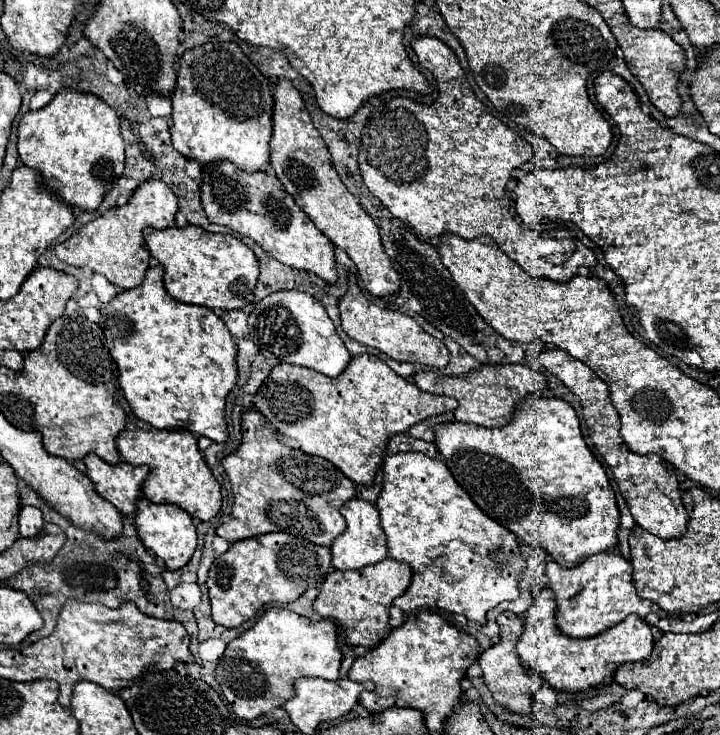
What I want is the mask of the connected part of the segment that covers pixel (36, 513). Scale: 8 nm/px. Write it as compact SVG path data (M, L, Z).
M22 507L20 513L18 513L18 525L20 525L20 535L22 537L36 535L44 525L42 511L36 509L36 507Z

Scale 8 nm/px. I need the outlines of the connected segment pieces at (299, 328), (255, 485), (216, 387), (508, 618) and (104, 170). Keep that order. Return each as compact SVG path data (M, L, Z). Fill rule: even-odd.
M276 291L258 301L248 315L248 329L254 345L274 365L292 363L336 377L350 361L350 353L338 337L322 303L302 291Z
M242 411L242 443L222 459L222 467L232 483L234 507L230 521L220 525L216 535L228 543L284 531L330 547L336 535L346 529L340 507L356 495L354 483L330 461L282 445L258 411Z
M156 265L156 267L150 267L146 271L146 277L142 281L142 285L138 285L136 289L126 289L126 291L120 291L110 303L104 305L102 309L102 331L106 335L106 343L108 343L108 349L110 349L110 355L112 359L116 361L118 365L118 385L122 387L124 391L124 397L128 401L128 405L132 407L132 413L150 423L152 427L156 429L188 429L190 433L194 435L200 435L200 437L208 437L216 443L224 443L226 441L226 419L224 419L224 405L226 405L226 395L230 393L230 389L234 387L236 383L236 343L228 331L228 327L224 327L224 321L212 311L212 309L206 309L206 307L200 307L200 305L186 305L186 303L180 303L176 299L172 299L168 295L168 291L164 289L162 285L162 267Z
M504 611L500 617L498 617L498 625L500 625L500 641L496 645L492 645L490 649L486 649L478 663L482 667L482 677L488 685L488 689L492 691L494 699L504 705L506 709L514 711L514 713L520 713L520 715L528 715L530 713L530 703L532 703L532 695L536 693L536 689L539 689L544 680L538 675L530 675L518 653L516 653L516 641L520 639L522 631L524 631L524 623L522 619L516 615L516 613L510 613L510 611ZM504 673L504 679L498 679L498 675Z
M60 91L56 97L38 111L28 111L18 123L18 153L24 165L42 173L44 183L58 197L64 197L68 205L96 211L108 191L108 183L114 183L124 171L124 139L120 133L120 119L100 97L80 91Z

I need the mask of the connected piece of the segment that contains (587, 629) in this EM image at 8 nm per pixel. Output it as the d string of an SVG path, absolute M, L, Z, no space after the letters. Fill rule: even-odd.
M620 551L596 553L588 557L584 563L570 569L550 561L546 567L546 575L548 575L548 587L556 593L556 603L558 603L556 623L560 631L568 637L596 635L618 625L632 613L646 617L652 611L652 601L638 597L632 583L630 561L626 561Z

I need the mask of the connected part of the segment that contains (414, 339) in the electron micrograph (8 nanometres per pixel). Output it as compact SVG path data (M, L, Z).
M354 273L348 275L348 289L340 297L338 309L340 309L342 329L354 341L370 345L370 347L376 347L376 349L380 349L382 353L386 353L388 357L392 357L396 361L422 363L422 365L430 365L430 367L444 367L444 365L448 365L448 349L446 349L446 345L440 339L428 335L410 315L378 307L360 289L358 279L356 279Z

